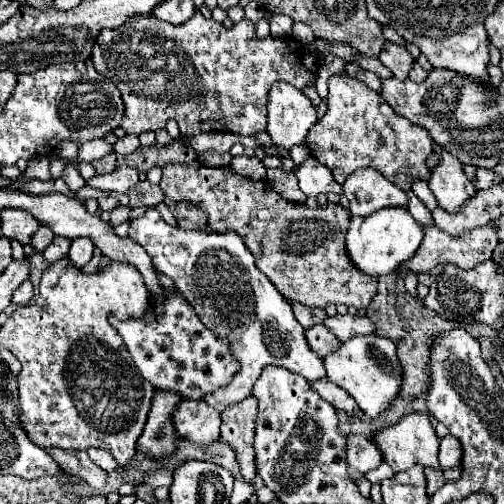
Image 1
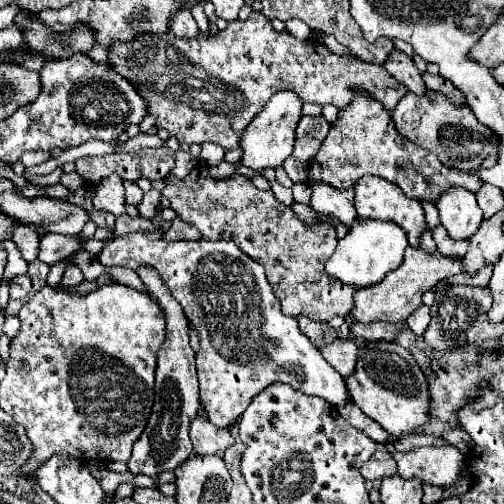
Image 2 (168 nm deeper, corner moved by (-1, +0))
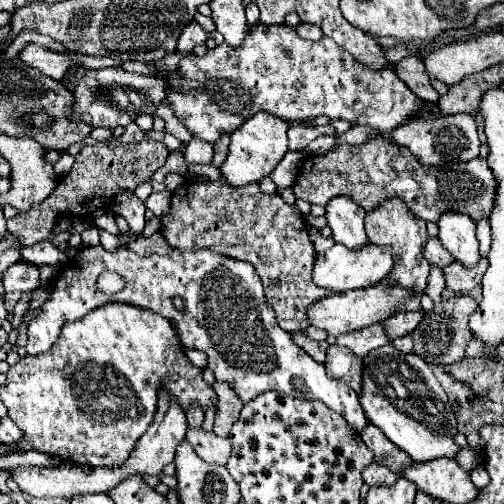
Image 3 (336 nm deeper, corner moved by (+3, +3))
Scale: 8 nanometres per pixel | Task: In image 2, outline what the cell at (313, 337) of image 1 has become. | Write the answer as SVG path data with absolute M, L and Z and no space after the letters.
M336 338L332 344L320 348L320 352L326 358L326 362L332 368L336 368L336 372L342 374L344 378L354 374L356 358L358 358L358 346L352 340L340 340L340 338Z

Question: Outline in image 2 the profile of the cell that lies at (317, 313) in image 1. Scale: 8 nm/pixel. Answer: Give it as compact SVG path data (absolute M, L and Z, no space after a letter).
M306 316L298 318L298 328L304 336L310 338L310 342L316 348L322 348L324 344L330 344L336 338L336 332L328 324L312 324L312 320L308 320Z

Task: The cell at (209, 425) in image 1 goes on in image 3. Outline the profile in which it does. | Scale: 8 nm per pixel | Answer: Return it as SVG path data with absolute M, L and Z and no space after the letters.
M202 427L198 429L188 429L186 431L186 441L194 447L198 457L202 457L206 463L218 463L226 465L230 457L230 441L228 437L218 437L214 433L204 431Z

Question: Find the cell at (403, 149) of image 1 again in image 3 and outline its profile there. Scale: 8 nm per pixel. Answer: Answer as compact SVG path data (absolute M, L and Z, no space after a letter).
M334 135L334 139L336 147L332 151L324 155L308 155L302 161L292 187L298 199L314 205L326 205L336 195L348 195L368 211L388 197L400 197L424 221L438 221L444 211L460 211L478 221L488 217L492 211L496 183L486 159L482 157L454 167L452 175L452 171L420 165L408 149L400 149L400 145L384 135L370 135L368 141L358 147L344 143L340 135Z

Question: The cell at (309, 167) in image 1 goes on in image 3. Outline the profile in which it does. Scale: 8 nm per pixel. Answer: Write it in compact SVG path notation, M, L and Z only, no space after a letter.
M334 197L326 205L328 227L332 229L332 239L346 245L348 249L360 249L368 243L364 233L364 213L350 197Z

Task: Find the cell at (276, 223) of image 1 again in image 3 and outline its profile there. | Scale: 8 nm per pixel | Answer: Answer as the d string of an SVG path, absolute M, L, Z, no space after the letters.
M186 179L172 193L172 207L162 219L160 233L176 249L200 249L208 247L226 257L248 261L256 267L268 305L276 311L278 325L292 331L304 331L308 327L308 317L304 309L312 301L320 301L328 291L312 285L312 269L316 263L316 249L308 239L306 223L296 205L284 203L284 199L274 193L266 195L260 191L258 183L232 189L228 181L196 181Z

